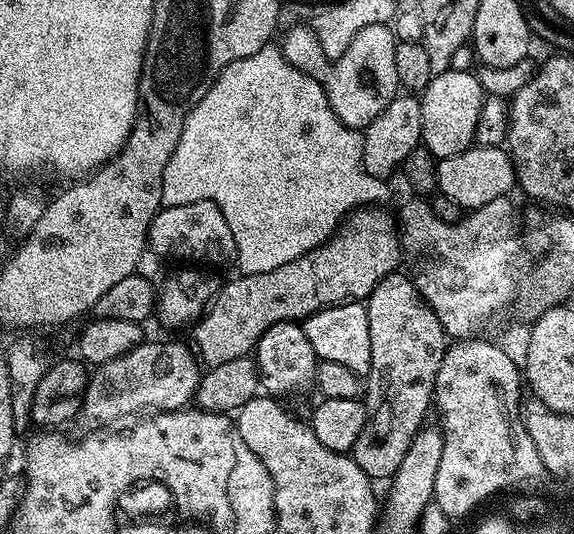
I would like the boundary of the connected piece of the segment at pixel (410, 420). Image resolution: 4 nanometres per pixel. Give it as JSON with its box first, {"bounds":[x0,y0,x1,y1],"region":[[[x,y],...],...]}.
{"bounds":[350,271,447,481],"region":[[[402,271],[387,274],[374,287],[366,300],[370,321],[370,369],[364,381],[362,395],[366,411],[366,423],[350,452],[352,459],[373,481],[389,480],[402,463],[410,442],[425,424],[435,392],[438,367],[441,364],[447,336],[438,321],[436,311],[421,297],[411,276]]]}

